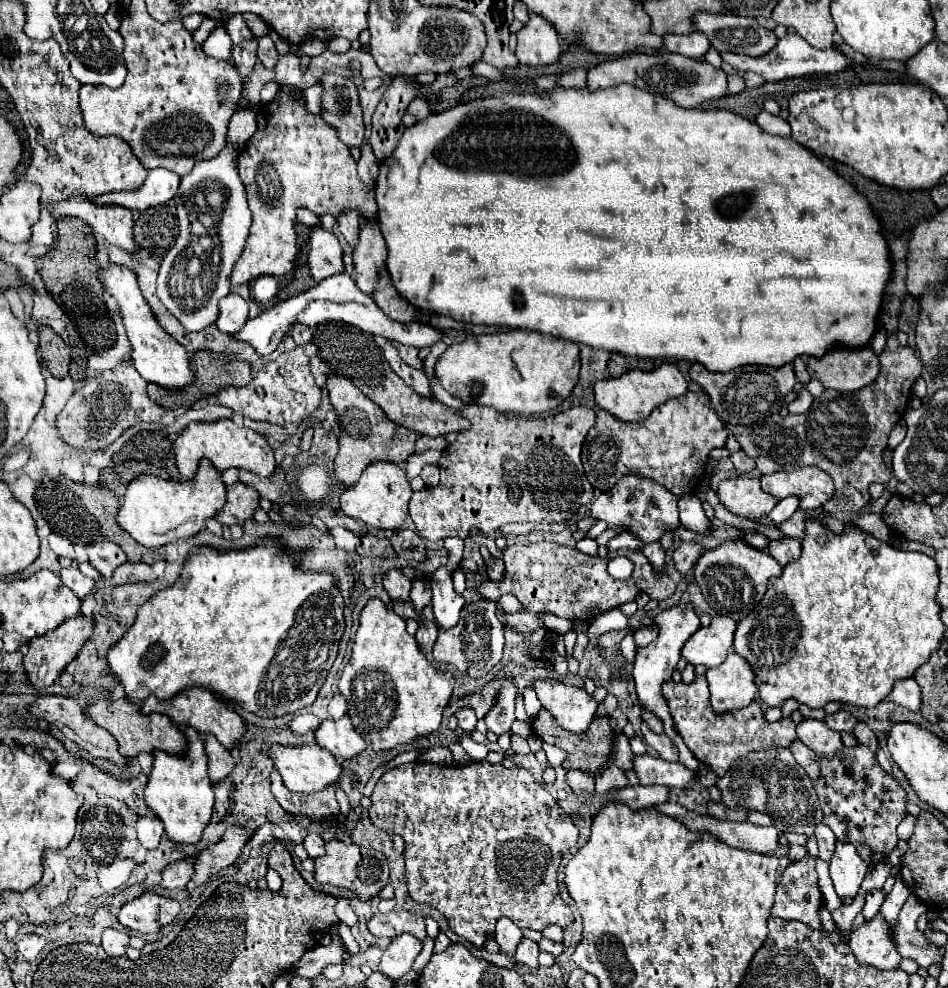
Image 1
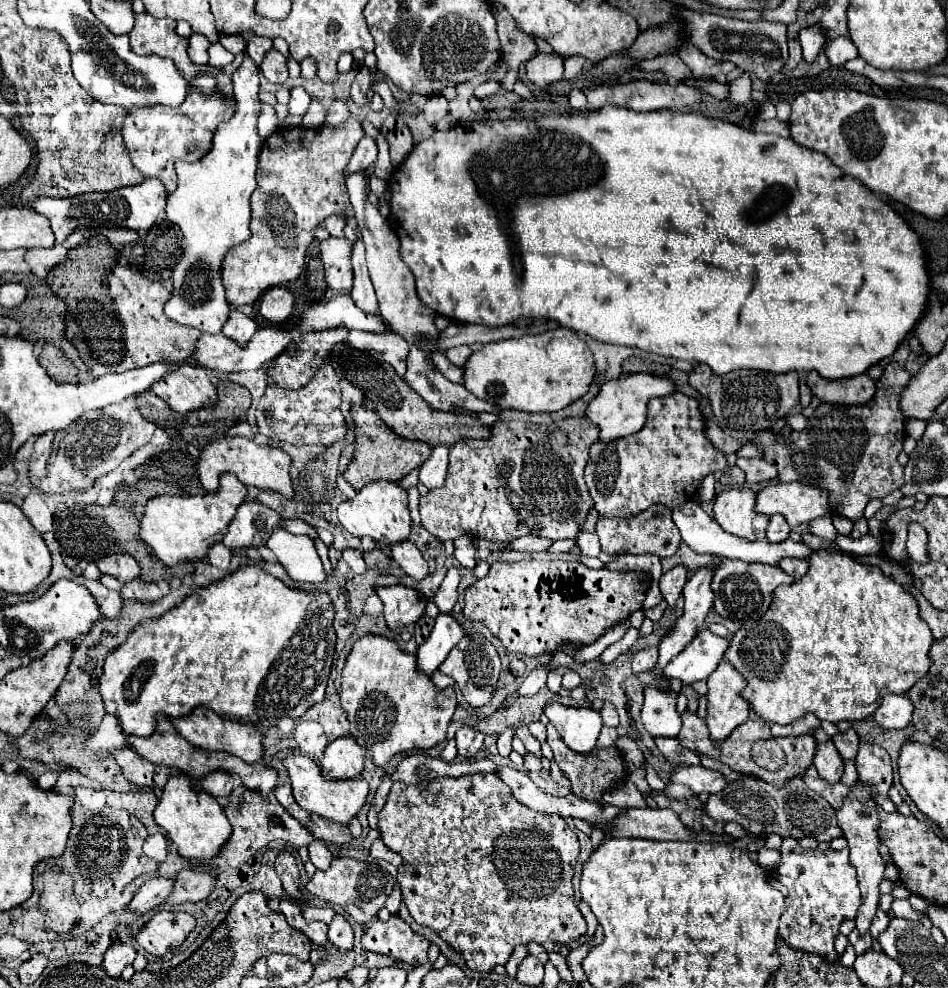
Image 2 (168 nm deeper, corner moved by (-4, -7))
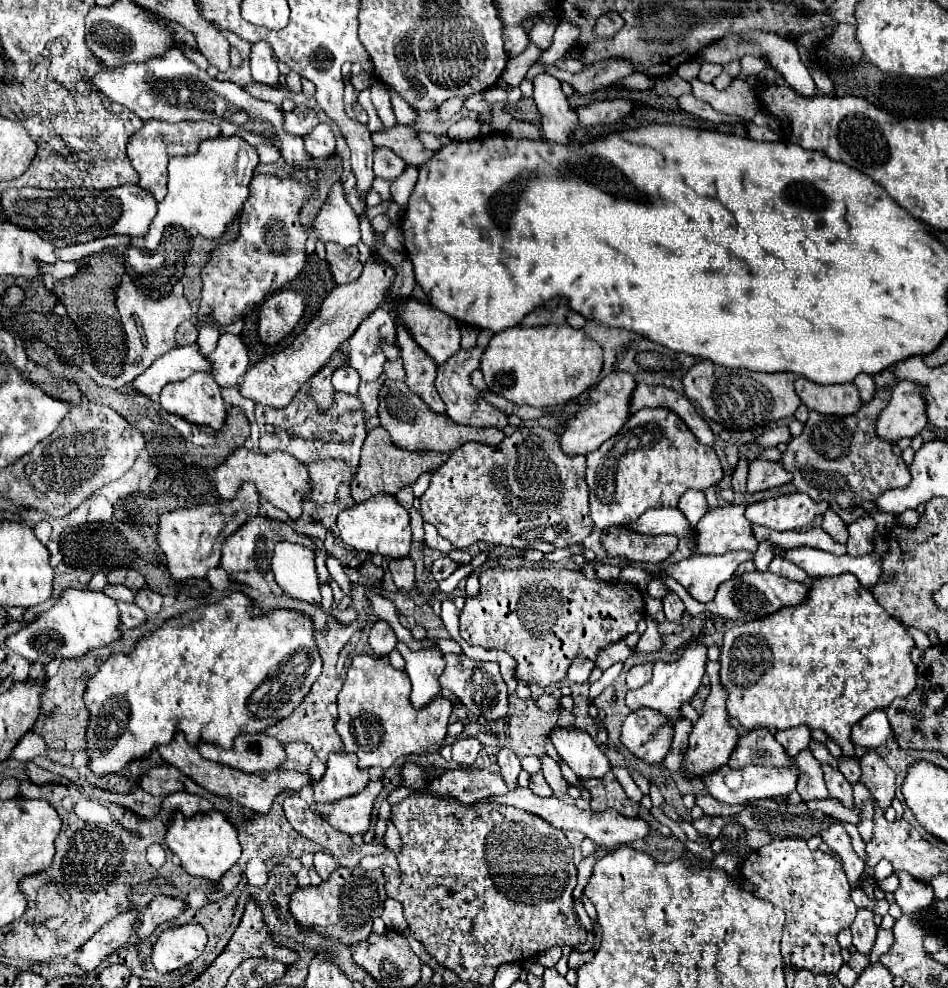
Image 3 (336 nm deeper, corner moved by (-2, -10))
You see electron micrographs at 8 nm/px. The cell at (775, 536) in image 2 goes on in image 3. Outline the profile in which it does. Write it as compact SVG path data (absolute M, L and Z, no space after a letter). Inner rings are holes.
M762 541L758 545L758 551L754 553L754 567L756 567L756 571L766 571L768 563L772 561L772 553L768 551L768 543L770 541Z

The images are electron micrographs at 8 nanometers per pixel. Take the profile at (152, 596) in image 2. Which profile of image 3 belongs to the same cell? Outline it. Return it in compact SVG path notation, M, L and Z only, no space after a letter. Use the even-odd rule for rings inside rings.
M144 587L140 593L136 593L136 601L138 607L142 607L148 615L158 615L162 609L162 595Z

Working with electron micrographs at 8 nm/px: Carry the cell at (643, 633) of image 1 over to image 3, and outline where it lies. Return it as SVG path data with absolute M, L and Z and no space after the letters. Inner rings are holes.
M640 663L640 665L634 665L628 675L626 675L626 685L630 689L638 689L642 685L646 685L648 681L652 679L652 663Z

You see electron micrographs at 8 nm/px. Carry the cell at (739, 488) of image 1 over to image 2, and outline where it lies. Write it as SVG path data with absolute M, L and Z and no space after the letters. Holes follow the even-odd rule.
M750 488L724 490L716 496L714 520L730 534L742 536L746 540L762 540L766 538L770 518L758 514L754 506L756 492L752 492Z

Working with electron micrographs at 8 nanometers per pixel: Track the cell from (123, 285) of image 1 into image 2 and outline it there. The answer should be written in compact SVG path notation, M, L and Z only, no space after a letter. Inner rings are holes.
M178 362L172 372L154 382L152 392L178 414L210 406L216 400L216 388L206 376L206 370L186 362Z

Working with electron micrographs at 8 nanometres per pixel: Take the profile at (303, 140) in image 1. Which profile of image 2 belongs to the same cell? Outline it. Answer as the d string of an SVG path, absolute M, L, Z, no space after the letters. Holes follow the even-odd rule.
M348 118L340 126L320 126L320 128L278 128L268 136L260 152L256 180L258 188L254 190L252 202L252 238L242 242L242 246L232 248L222 262L222 280L226 288L226 300L234 306L250 304L258 300L268 288L282 286L290 280L296 280L304 272L306 248L314 238L314 228L322 224L328 216L344 214L346 220L354 218L354 208L346 190L346 164L364 136L364 130L356 118Z

